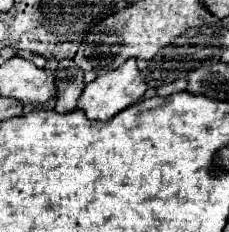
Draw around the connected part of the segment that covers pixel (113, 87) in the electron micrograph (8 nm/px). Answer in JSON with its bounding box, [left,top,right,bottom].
[78,60,146,120]

